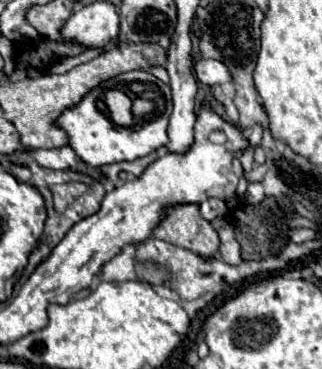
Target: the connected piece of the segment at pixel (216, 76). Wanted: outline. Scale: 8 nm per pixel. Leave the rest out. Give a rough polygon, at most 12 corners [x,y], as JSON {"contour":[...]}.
{"contour":[[214,59],[194,63],[194,73],[204,85],[232,81],[224,63]]}

